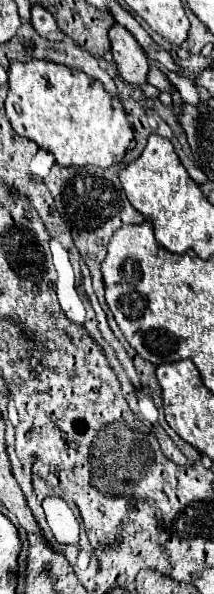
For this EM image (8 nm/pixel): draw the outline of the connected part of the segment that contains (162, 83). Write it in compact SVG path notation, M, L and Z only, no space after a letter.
M154 64L150 66L150 72L148 72L148 82L152 84L152 86L156 86L158 90L162 90L162 92L168 92L168 94L172 94L172 92L176 92L176 86L166 78L166 74L164 72L160 72Z

